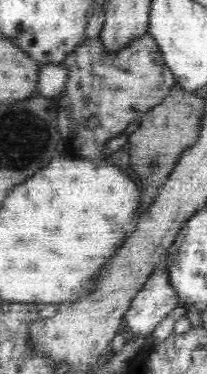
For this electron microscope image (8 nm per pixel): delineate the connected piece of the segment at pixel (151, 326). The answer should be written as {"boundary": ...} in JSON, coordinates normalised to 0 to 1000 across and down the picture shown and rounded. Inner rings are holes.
{"boundary":[[[758,717],[691,775],[652,789],[628,826],[609,834],[594,872],[614,872],[638,898],[729,898],[758,869],[860,816],[860,791],[816,762],[802,717]]]}

